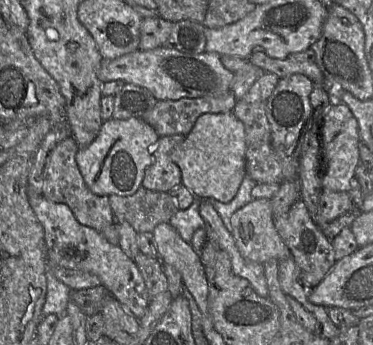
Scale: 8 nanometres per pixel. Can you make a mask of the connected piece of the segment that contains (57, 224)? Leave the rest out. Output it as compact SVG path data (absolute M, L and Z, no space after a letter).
M28 185L28 200L44 229L49 266L87 271L96 275L102 286L131 314L140 319L146 313L150 297L143 276L135 261L128 257L119 245L111 244L99 231L80 224L71 209L63 203L55 203L36 193Z

